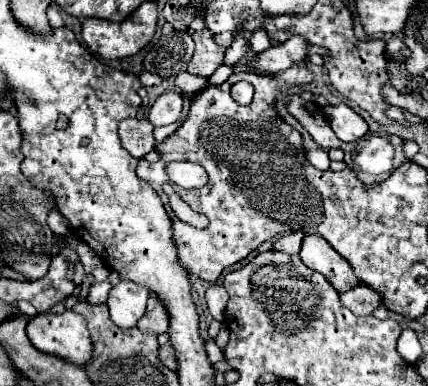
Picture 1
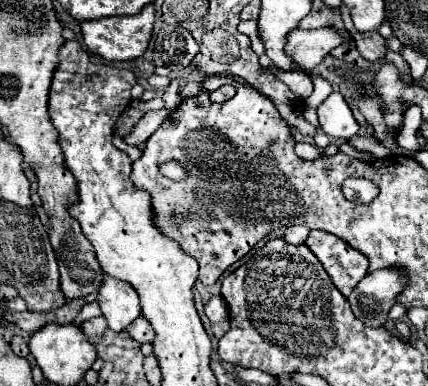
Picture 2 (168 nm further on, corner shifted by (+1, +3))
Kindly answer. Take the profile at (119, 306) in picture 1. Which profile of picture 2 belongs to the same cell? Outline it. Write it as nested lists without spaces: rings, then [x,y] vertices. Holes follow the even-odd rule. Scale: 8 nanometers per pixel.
[[[111,276],[103,278],[97,300],[99,300],[101,312],[103,312],[109,328],[115,332],[125,330],[141,314],[139,296],[137,296],[135,288],[131,284],[115,280]]]

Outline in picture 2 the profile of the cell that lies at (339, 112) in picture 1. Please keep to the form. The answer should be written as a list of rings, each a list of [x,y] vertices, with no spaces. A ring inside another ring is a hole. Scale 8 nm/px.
[[[333,92],[317,108],[317,116],[319,116],[319,126],[323,128],[323,132],[333,138],[347,140],[359,134],[359,124],[353,118],[351,108],[347,106],[345,98],[339,92]]]

